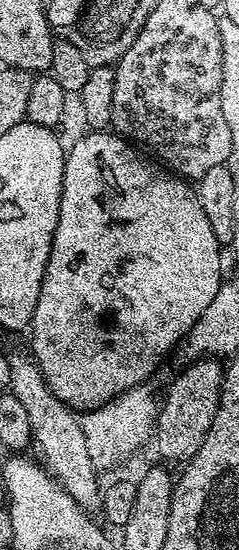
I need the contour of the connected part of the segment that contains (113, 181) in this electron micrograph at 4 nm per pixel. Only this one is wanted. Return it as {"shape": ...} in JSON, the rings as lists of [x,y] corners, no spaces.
{"shape":[[[89,130],[86,133],[86,136],[79,137],[73,145],[68,145],[65,154],[59,222],[53,235],[51,254],[43,274],[39,302],[35,302],[35,314],[31,325],[31,333],[33,332],[31,355],[36,360],[50,390],[73,410],[98,408],[100,404],[114,400],[120,392],[125,392],[137,384],[146,383],[150,379],[148,376],[156,370],[157,363],[177,343],[178,347],[188,337],[190,328],[201,317],[203,310],[211,306],[211,298],[223,283],[223,275],[221,276],[223,245],[215,238],[215,230],[211,230],[211,222],[207,222],[207,214],[203,214],[203,206],[199,206],[196,191],[182,177],[166,170],[160,163],[146,158],[125,137],[117,135],[116,132]]]}

